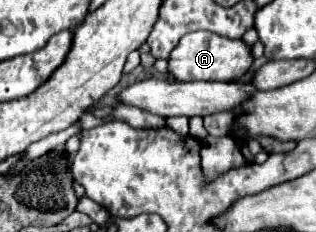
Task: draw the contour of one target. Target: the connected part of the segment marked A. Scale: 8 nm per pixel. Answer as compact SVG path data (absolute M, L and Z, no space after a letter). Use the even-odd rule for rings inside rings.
M190 32L170 52L168 76L174 80L182 80L182 82L192 82L192 80L230 82L242 76L250 68L252 62L254 60L250 56L250 46L246 46L242 40L230 40L218 34L210 34L210 32Z

